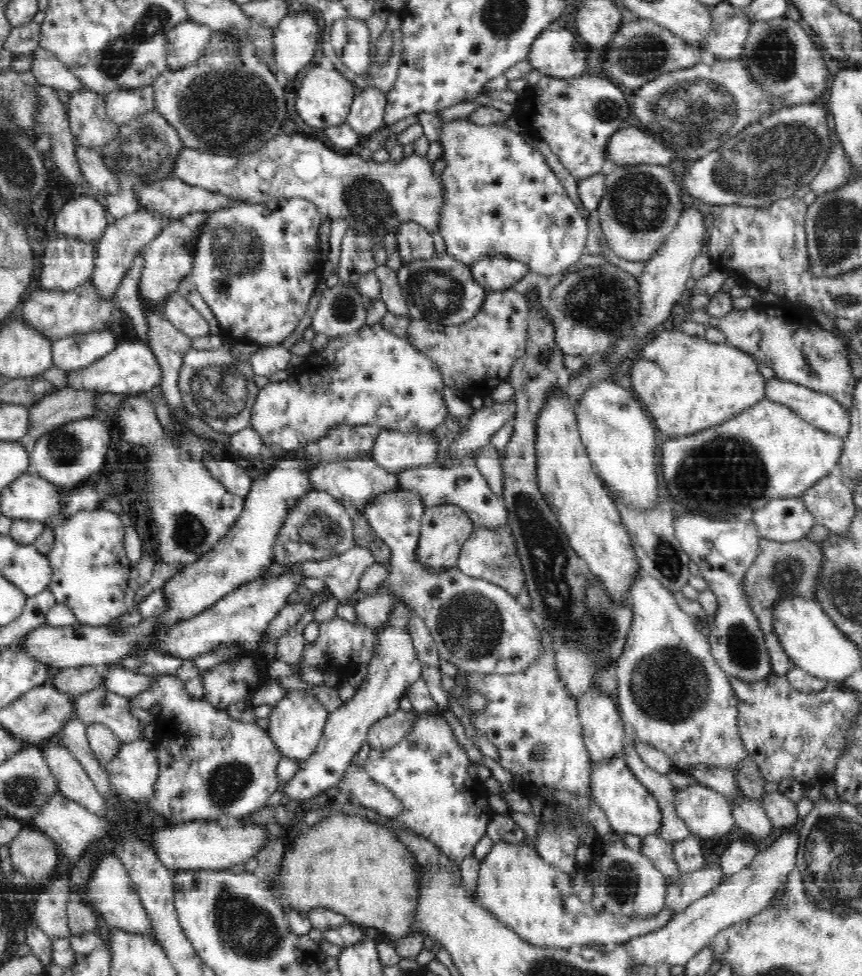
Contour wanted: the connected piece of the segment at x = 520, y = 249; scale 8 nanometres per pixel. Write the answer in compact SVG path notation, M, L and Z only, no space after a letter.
M471 116L458 118L439 130L448 166L444 168L443 202L439 208L438 231L446 252L464 265L476 264L482 257L504 256L522 261L544 276L562 274L585 253L588 222L562 182L546 162L542 151L528 146L519 132L504 127L474 123Z

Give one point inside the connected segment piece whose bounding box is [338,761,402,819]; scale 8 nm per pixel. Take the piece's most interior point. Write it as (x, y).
(371, 795)

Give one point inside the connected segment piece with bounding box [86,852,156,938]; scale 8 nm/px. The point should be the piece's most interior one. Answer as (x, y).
(111, 891)

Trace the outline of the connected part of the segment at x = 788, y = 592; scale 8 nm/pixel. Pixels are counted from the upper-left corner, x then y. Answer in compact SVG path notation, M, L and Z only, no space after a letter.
M762 539L757 558L752 567L744 576L742 594L746 597L755 620L765 633L773 632L771 608L778 600L790 597L808 597L815 599L814 590L818 584L817 575L822 568L822 553L820 544L810 540L801 539L792 542L777 542Z

